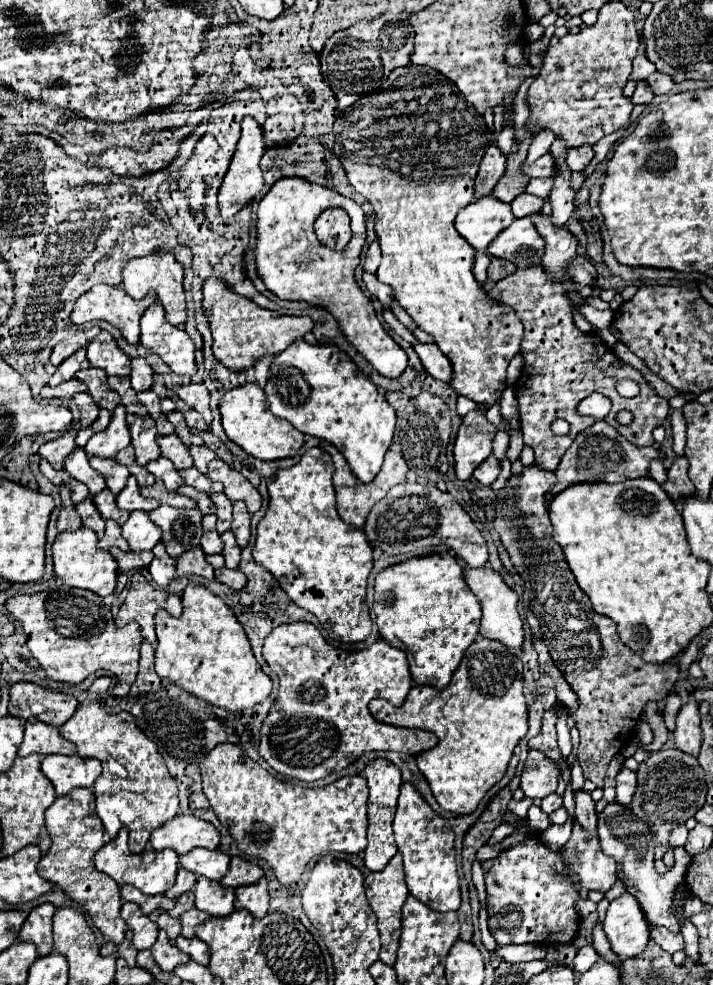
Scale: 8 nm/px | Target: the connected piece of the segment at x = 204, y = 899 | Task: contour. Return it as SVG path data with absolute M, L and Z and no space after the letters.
M198 876L194 896L196 908L208 912L210 916L228 916L234 912L234 890L222 886L220 882Z

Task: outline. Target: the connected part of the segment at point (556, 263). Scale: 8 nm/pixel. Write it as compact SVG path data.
M534 214L532 222L540 236L546 242L546 252L542 258L542 266L546 272L560 280L564 288L574 288L574 282L566 276L566 262L578 254L578 240L574 234L570 234L566 228L556 230L550 222L550 216Z

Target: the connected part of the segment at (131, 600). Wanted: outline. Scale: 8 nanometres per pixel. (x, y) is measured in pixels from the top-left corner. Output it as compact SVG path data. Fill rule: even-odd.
M134 572L132 582L130 582L130 592L128 592L124 604L120 606L120 610L118 610L116 618L114 618L116 626L122 628L128 622L138 622L140 628L142 628L142 636L152 646L156 646L154 612L158 608L164 608L164 610L168 610L174 616L182 614L180 596L176 596L172 592L164 592L164 590L152 588L152 584L140 572Z

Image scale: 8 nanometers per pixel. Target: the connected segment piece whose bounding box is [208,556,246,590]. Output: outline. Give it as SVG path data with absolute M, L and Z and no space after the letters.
M208 556L208 562L214 566L214 574L218 582L230 586L232 590L240 590L242 586L246 586L246 576L240 570L228 570L224 566L222 556Z

